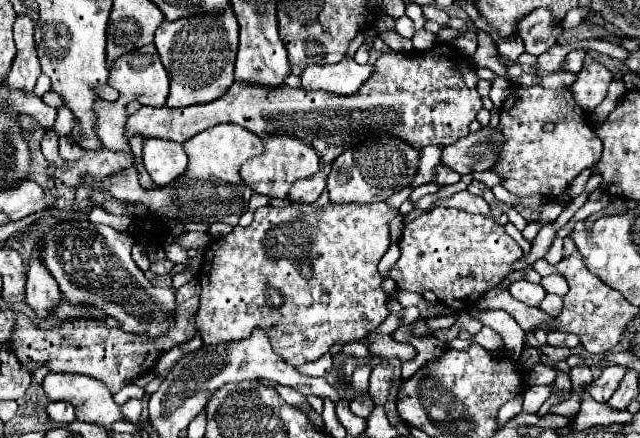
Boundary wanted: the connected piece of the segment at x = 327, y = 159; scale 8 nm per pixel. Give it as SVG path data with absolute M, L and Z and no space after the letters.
M439 45L439 51L427 51L423 55L383 53L375 63L375 77L371 77L371 81L367 81L367 85L363 85L359 93L353 93L349 97L333 95L327 91L305 91L291 87L279 89L279 93L263 93L263 89L247 89L247 85L231 85L231 89L223 97L219 97L219 101L211 101L211 105L195 105L187 109L141 107L137 113L127 117L125 137L133 139L135 135L141 135L143 139L165 139L185 143L193 135L219 123L237 123L241 127L247 127L255 135L263 133L263 129L283 129L285 133L295 133L295 137L311 141L311 145L319 149L323 163L331 163L345 149L357 145L359 139L365 141L369 137L379 135L395 135L395 137L399 135L417 149L431 143L451 145L461 137L467 137L469 123L483 107L481 97L475 89L477 79L479 77L475 75L475 67L469 63L469 59L449 45Z

